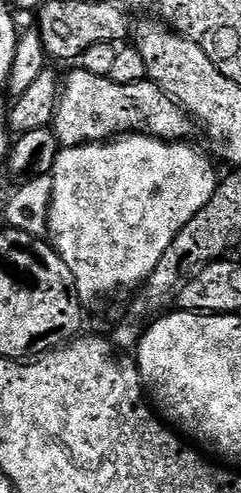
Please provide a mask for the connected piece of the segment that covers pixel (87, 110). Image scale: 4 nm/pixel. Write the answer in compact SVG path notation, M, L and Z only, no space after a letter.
M75 70L64 76L52 127L62 148L83 148L86 144L100 144L131 134L182 142L189 137L186 135L192 124L186 111L149 79L135 84L117 84L109 76Z

